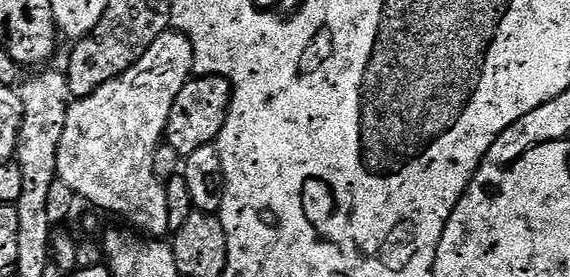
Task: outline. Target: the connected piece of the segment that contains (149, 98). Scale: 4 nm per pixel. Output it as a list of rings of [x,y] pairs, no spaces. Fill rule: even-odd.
[[[169,28],[164,33],[159,34],[156,38],[151,39],[144,47],[144,54],[133,64],[129,70],[120,78],[110,80],[106,84],[102,84],[102,88],[98,88],[90,96],[85,98],[77,98],[71,103],[66,116],[65,131],[62,132],[62,138],[58,144],[57,152],[57,170],[58,178],[72,189],[76,196],[81,199],[89,198],[93,202],[93,207],[101,206],[104,210],[109,210],[112,214],[121,214],[126,221],[129,222],[129,227],[135,228],[141,235],[151,236],[153,239],[160,240],[165,237],[164,233],[170,230],[168,225],[168,191],[165,183],[155,173],[154,154],[155,150],[162,145],[164,138],[164,129],[168,123],[170,112],[174,108],[174,100],[178,96],[178,92],[182,92],[182,88],[193,77],[194,71],[192,68],[192,45],[185,34],[177,32],[175,29]]]

